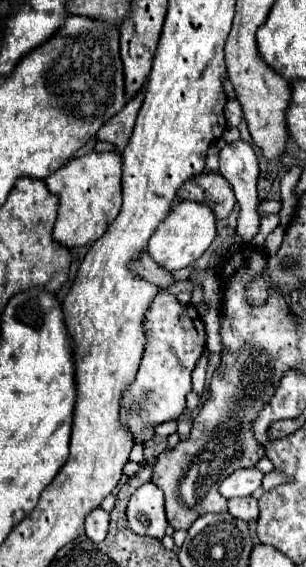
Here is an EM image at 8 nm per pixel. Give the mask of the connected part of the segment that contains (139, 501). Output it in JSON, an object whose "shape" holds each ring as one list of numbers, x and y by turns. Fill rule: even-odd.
{"shape":[[152,482,142,484,130,498,126,508,128,526,136,534,146,534,162,540,164,530,168,526,164,516,164,496,158,486]]}

